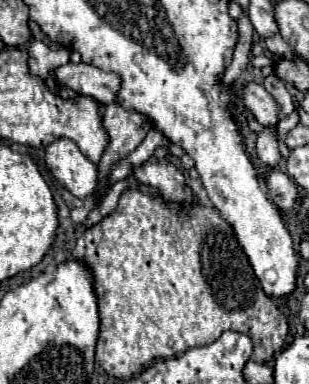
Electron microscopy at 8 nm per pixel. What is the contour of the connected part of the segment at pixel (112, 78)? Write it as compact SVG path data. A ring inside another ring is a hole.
M66 63L54 69L58 85L74 89L78 95L94 97L96 101L108 105L114 101L120 89L120 77L116 73L106 73L94 65L86 63Z

